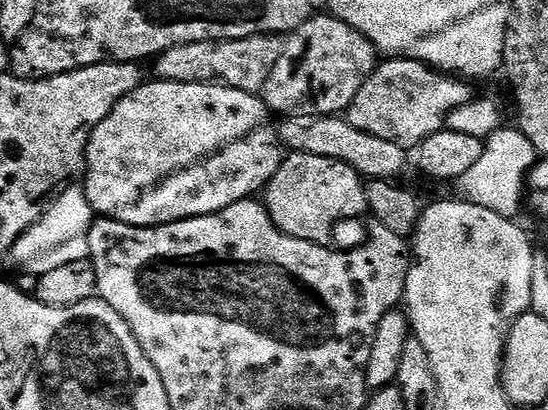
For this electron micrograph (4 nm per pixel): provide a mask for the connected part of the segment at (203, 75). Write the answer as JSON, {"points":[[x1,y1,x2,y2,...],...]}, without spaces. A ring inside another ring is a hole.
{"points":[[279,34,250,36,240,40,206,40,173,46,154,57,155,80,168,80,178,84,224,84,256,94,262,93,273,66,281,59,284,37]]}

